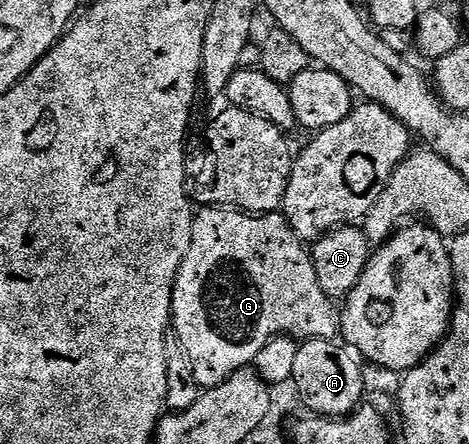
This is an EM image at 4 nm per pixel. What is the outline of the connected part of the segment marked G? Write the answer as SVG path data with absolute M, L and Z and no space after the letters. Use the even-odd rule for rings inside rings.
M215 207L216 209L204 209L195 214L192 222L192 242L190 251L184 256L180 265L180 273L176 276L176 286L172 289L172 317L174 318L174 333L178 336L179 344L184 346L188 358L192 360L192 370L202 387L215 387L223 381L233 377L240 369L249 368L255 362L258 354L276 337L291 334L291 329L296 329L295 336L300 339L332 339L338 333L338 309L334 306L333 298L328 297L320 286L320 276L316 274L316 262L312 260L309 246L300 240L288 222L288 218L279 212L253 215L243 211L237 211L231 207ZM236 237L252 237L248 245L240 245L232 249Z

